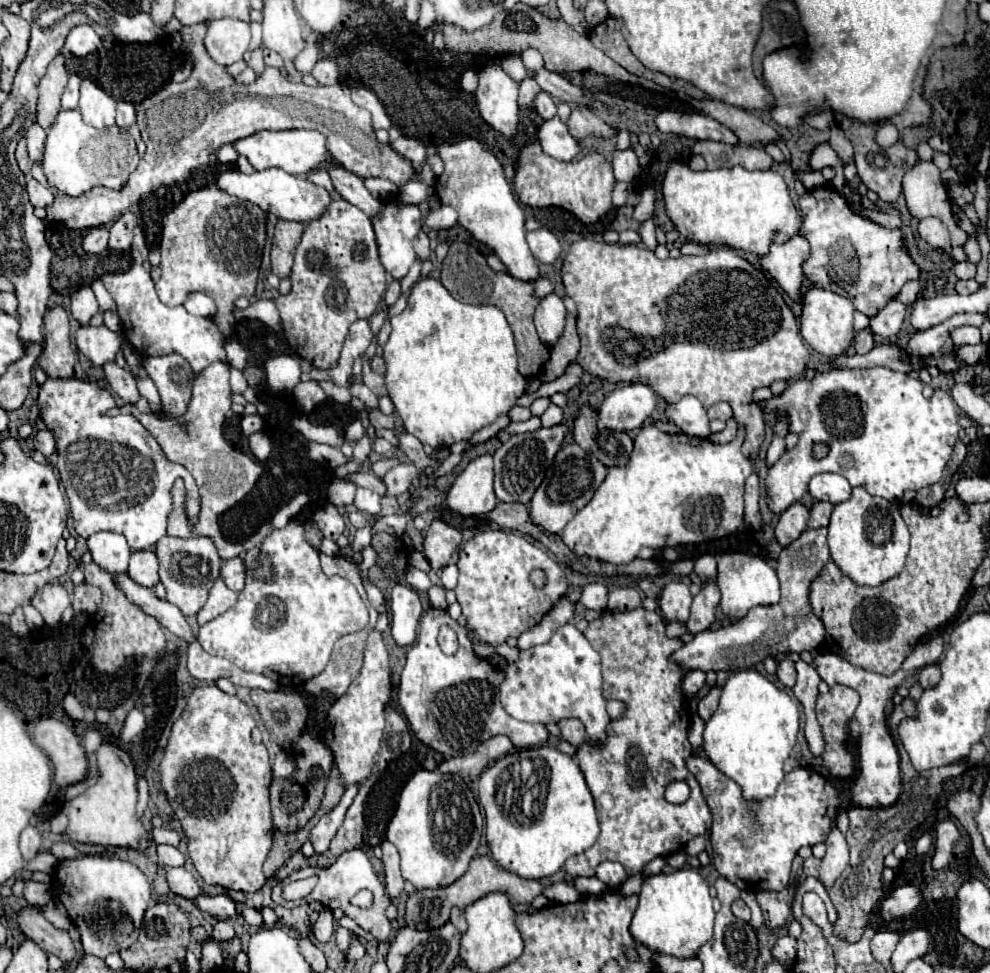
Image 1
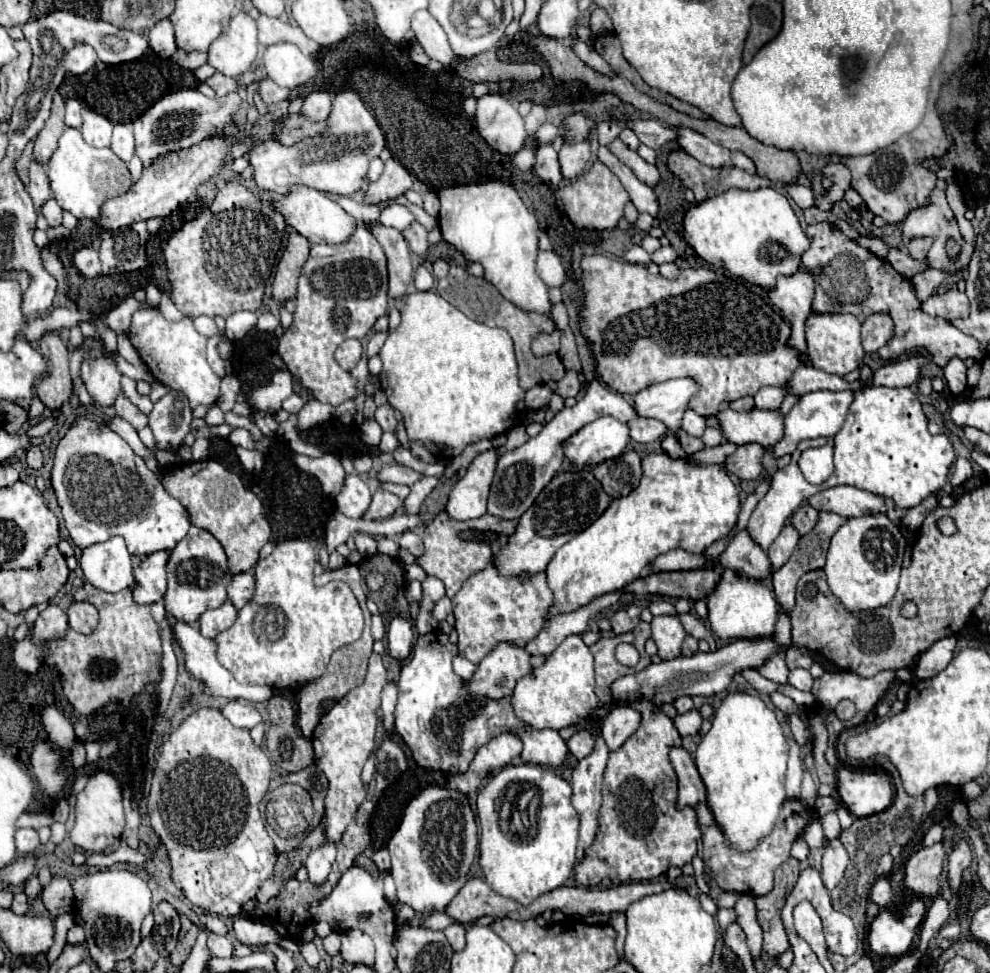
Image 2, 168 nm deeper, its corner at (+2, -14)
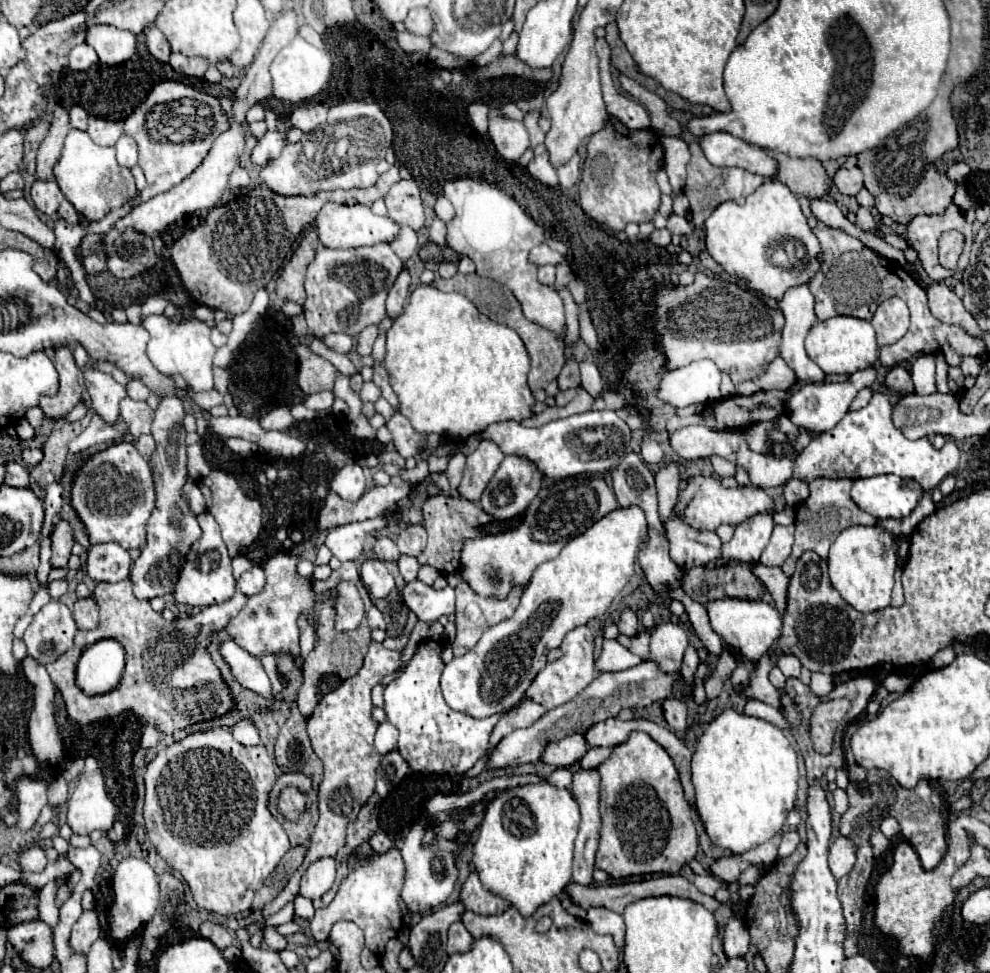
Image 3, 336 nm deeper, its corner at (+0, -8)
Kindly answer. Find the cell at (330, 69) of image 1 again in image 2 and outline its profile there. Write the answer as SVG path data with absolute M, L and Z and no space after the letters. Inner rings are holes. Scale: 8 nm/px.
M312 91L306 99L304 105L300 109L300 113L308 119L308 121L324 121L330 113L330 105L332 105L332 95L330 93L322 93L322 91Z

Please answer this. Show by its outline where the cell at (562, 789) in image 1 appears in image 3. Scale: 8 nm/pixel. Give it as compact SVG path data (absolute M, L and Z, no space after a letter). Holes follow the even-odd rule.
M550 781L530 783L524 787L512 787L498 793L486 807L480 823L480 835L474 845L474 865L486 889L508 899L524 917L532 915L536 907L548 903L552 897L562 893L566 883L570 883L572 871L572 849L580 825L580 809L568 789L558 789Z

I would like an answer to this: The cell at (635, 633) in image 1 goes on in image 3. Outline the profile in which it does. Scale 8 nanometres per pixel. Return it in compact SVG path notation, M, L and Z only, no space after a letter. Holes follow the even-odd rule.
M636 731L636 733L630 733L630 737L622 745L616 745L612 749L612 755L604 763L600 763L598 771L602 775L602 785L600 785L602 831L600 831L600 847L598 847L598 853L596 853L596 869L606 871L614 879L632 877L632 875L644 875L644 873L678 873L696 855L696 851L698 851L698 833L696 833L696 827L694 827L694 821L692 821L692 809L684 801L684 793L682 793L680 779L678 779L678 771L676 771L676 767L674 767L674 763L670 759L670 755L648 733Z

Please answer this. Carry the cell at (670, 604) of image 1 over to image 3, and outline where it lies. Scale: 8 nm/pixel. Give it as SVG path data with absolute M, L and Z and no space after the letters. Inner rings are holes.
M662 621L652 629L650 637L650 659L656 661L664 671L674 673L680 669L688 635L684 627L672 621Z

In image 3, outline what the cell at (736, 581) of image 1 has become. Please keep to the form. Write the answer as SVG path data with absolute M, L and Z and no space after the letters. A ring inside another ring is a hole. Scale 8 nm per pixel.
M726 597L716 599L706 605L710 625L712 629L728 643L740 649L740 653L752 661L758 661L780 637L782 631L782 617L778 615L776 607L772 603L766 603L762 599L738 599L738 597Z

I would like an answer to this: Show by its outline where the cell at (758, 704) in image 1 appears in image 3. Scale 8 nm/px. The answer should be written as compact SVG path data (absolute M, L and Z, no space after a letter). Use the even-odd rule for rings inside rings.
M724 709L702 733L692 757L692 783L696 789L696 807L704 829L712 843L730 849L732 853L746 853L762 843L782 827L788 811L796 803L798 767L796 753L786 733L758 717L748 717L736 709Z

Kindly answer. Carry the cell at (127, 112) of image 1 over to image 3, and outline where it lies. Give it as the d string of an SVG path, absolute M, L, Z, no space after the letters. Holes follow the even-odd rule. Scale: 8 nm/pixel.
M122 135L118 139L118 143L116 143L116 157L118 157L118 163L122 167L132 169L136 165L138 151L136 151L136 141L130 135Z

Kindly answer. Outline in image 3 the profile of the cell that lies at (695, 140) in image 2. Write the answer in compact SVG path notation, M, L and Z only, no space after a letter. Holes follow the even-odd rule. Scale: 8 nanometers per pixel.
M710 133L700 137L700 147L706 159L716 167L742 167L762 177L776 177L776 161L766 155L760 147L748 145L746 141L730 133Z

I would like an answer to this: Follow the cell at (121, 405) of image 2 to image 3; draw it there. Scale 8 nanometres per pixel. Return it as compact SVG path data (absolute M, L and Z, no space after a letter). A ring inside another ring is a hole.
M124 397L120 401L120 415L122 415L124 423L128 425L134 439L138 439L142 433L150 433L154 409L150 413L148 403L138 403L138 401L132 401L130 397Z

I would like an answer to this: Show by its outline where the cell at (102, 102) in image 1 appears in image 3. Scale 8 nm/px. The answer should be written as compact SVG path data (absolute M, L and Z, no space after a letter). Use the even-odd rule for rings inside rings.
M90 117L86 129L96 145L114 145L123 132L122 121L106 121L100 117Z

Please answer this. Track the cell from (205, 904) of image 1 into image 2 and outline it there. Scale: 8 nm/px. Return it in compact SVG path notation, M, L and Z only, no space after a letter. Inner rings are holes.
M234 917L234 937L244 943L244 945L268 945L268 943L280 943L280 935L276 933L274 927L260 923L260 921L250 921L244 917Z

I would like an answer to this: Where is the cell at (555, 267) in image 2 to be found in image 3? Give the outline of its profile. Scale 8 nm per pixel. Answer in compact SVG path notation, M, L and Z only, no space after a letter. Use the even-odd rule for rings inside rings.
M542 265L542 267L538 267L538 281L540 283L552 285L554 277L556 277L556 265Z

